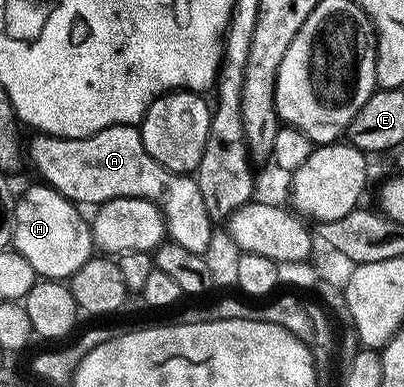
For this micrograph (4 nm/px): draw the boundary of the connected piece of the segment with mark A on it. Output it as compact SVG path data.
M113 125L91 137L51 137L49 135L34 135L28 143L28 157L34 160L43 182L62 193L66 198L83 206L97 207L117 197L139 197L151 201L162 212L166 221L166 232L169 240L180 243L188 251L209 254L210 244L214 241L216 223L208 215L208 207L204 207L204 195L200 195L200 187L193 176L184 173L168 171L148 151L142 142L142 134L132 125Z

